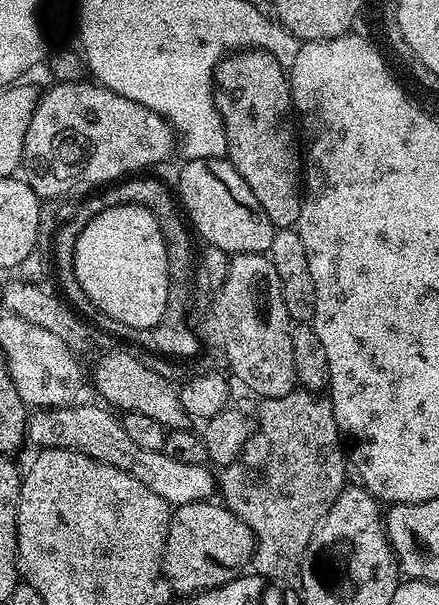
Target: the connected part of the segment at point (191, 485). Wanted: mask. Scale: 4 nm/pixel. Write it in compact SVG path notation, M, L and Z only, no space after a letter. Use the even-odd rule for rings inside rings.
M78 404L35 408L26 422L29 444L43 445L49 451L73 451L83 457L91 457L93 461L116 467L132 475L132 479L144 483L148 491L160 495L160 499L172 507L205 501L215 496L216 477L214 473L209 473L206 465L176 463L176 459L168 459L164 452L140 447L128 439L128 431L124 431L121 420L117 416L114 418L115 414L109 408L101 404Z

